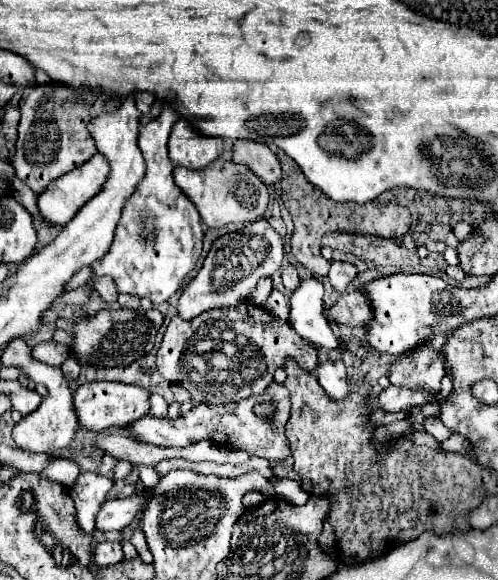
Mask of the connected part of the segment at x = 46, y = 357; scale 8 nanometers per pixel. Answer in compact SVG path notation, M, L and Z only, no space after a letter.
M47 341L47 343L37 343L33 347L33 355L35 359L39 361L45 361L49 365L57 365L61 367L61 363L69 357L69 349L59 345L59 343L53 343L53 341Z

